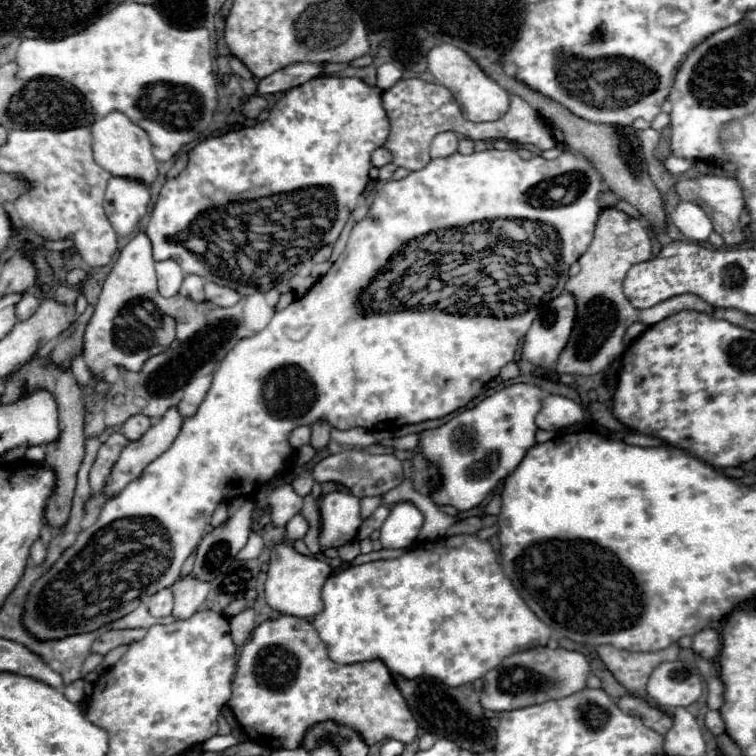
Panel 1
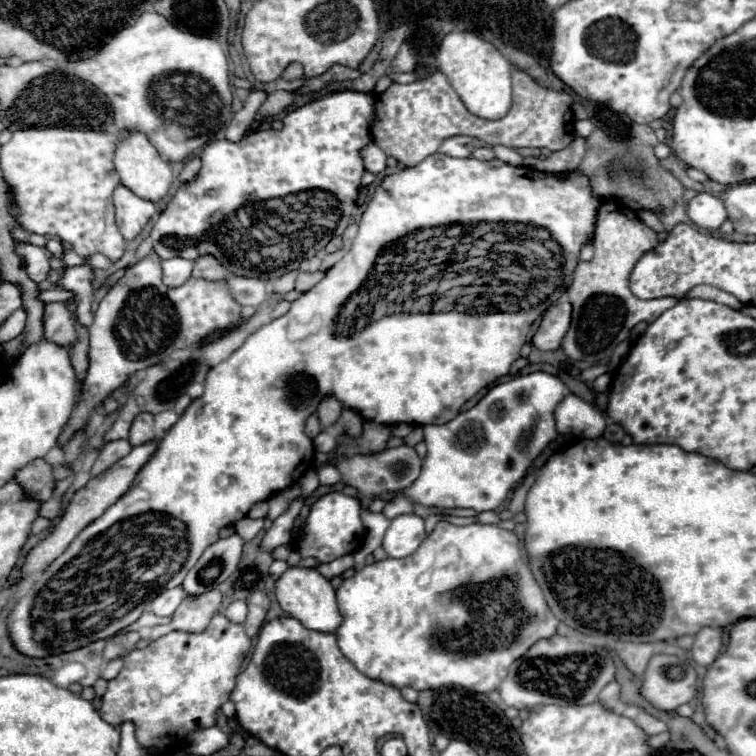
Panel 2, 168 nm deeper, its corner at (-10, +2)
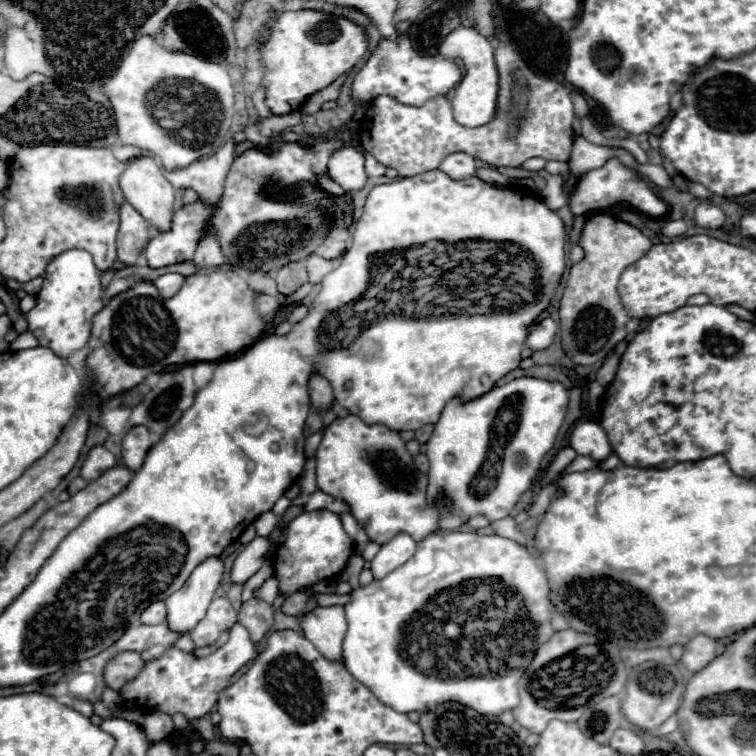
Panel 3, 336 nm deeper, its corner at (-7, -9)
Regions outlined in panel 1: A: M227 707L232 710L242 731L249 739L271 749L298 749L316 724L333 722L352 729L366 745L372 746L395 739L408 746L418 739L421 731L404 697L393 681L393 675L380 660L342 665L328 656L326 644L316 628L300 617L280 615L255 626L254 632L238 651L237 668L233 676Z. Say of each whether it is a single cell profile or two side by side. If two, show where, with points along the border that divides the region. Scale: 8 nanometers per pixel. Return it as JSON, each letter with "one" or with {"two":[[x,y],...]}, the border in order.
{"A":"one"}

